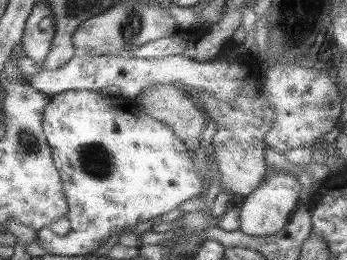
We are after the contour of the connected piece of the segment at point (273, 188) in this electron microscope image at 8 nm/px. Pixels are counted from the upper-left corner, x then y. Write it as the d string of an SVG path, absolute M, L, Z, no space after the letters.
M267 171L261 183L241 203L237 230L251 237L267 237L277 233L294 213L292 209L297 203L299 191L296 176L283 171Z

